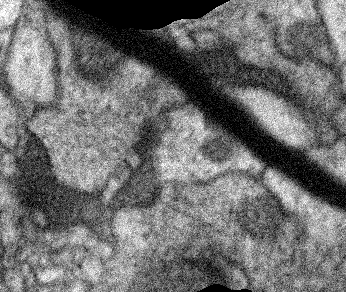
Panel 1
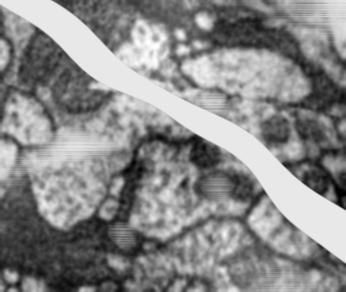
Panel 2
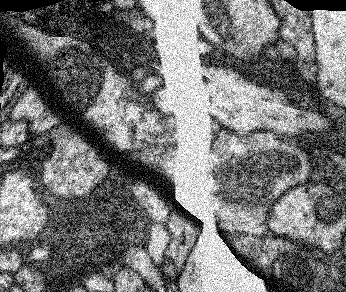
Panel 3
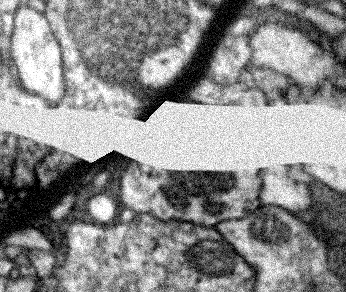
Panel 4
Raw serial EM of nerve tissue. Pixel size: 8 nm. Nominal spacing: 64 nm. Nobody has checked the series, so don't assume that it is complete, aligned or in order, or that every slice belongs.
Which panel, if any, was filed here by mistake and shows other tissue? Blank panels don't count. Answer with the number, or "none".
none

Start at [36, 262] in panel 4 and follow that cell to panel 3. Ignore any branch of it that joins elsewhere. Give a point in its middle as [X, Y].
[128, 281]

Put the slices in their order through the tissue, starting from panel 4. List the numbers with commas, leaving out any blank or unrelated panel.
4, 1, 2, 3

